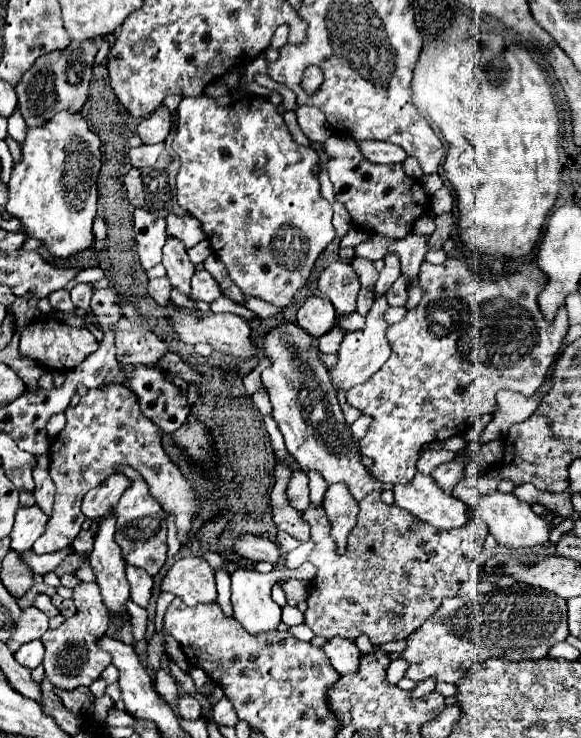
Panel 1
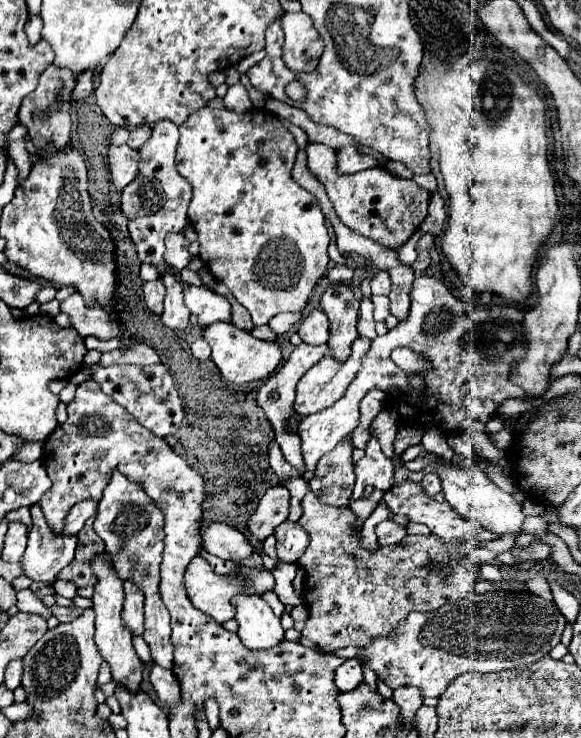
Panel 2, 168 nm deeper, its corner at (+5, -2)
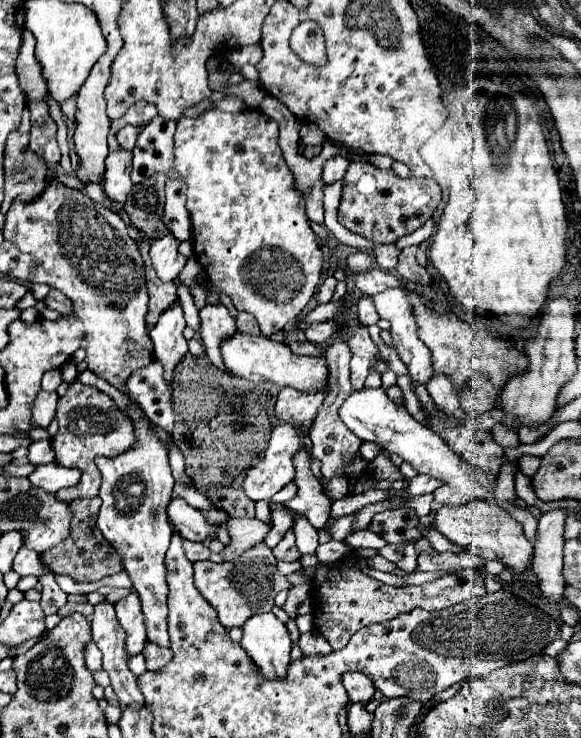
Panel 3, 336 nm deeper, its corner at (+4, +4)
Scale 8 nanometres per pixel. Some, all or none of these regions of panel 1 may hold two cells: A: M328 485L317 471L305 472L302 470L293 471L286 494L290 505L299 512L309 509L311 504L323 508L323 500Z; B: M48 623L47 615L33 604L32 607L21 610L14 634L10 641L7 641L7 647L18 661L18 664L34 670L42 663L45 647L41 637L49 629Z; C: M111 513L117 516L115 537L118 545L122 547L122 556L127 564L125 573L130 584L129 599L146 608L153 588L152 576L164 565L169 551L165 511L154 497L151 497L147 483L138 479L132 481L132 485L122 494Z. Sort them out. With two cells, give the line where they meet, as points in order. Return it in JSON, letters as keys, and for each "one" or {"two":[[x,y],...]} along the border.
{"A":{"two":[[307,472],[308,495],[311,503]]},"B":{"two":[[40,640],[28,640],[13,654]]},"C":{"two":[[127,564],[141,567],[151,576]]}}

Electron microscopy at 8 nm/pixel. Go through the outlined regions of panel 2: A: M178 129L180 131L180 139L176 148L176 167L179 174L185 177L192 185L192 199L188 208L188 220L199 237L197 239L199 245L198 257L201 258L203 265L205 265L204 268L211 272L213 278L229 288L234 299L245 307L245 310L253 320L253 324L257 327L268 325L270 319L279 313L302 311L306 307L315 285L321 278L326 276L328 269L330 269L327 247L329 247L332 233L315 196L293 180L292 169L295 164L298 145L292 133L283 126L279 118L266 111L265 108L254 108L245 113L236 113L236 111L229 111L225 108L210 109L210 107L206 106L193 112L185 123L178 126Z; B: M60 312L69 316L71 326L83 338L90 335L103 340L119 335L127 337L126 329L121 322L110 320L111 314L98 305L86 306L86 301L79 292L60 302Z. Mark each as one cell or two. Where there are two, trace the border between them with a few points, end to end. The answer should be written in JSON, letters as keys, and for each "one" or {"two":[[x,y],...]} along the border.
{"A":"one","B":"one"}

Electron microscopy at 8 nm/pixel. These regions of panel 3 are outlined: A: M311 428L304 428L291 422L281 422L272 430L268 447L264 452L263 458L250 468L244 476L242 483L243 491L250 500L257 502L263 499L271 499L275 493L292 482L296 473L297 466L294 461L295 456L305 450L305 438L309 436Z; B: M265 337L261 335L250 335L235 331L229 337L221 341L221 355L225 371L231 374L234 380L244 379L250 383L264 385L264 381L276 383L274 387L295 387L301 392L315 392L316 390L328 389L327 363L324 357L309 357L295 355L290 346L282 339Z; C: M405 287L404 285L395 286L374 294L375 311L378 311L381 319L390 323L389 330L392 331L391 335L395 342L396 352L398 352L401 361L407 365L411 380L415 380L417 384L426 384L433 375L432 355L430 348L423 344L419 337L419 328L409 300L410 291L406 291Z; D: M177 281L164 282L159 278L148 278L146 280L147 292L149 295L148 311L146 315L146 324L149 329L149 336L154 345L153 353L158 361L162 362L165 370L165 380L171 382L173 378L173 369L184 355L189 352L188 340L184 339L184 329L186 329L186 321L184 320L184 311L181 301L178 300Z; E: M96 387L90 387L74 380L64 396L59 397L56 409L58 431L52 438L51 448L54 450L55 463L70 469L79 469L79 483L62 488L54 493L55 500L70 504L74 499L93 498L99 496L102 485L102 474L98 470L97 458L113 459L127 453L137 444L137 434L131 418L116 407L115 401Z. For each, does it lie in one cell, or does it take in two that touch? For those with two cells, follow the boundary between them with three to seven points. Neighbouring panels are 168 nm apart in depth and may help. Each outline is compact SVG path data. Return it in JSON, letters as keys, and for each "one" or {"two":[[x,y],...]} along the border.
{"A":"one","B":"one","C":"one","D":{"two":[[177,300],[157,318],[155,325],[149,329]]},"E":"one"}

